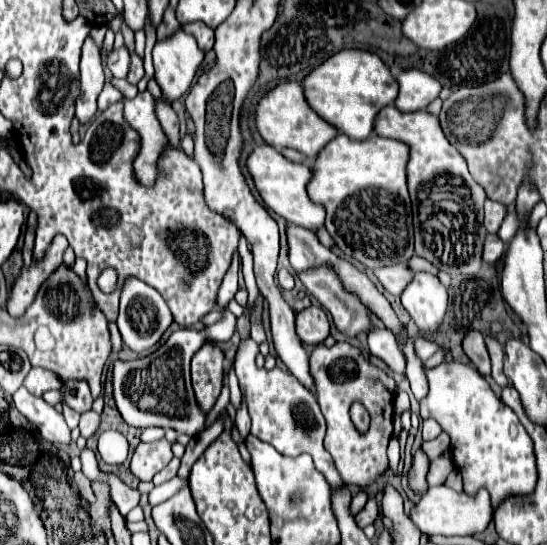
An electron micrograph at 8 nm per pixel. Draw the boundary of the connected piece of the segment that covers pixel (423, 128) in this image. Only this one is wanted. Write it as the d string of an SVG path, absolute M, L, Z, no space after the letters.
M394 105L382 109L376 117L376 125L374 131L380 137L390 137L390 139L398 139L410 145L410 161L408 161L408 189L412 195L412 201L416 201L418 191L422 189L422 185L426 185L428 181L432 181L432 177L442 177L444 173L452 173L458 175L464 185L468 185L470 189L470 197L476 205L476 209L484 209L484 201L486 201L486 193L480 185L476 185L476 181L472 179L468 165L464 163L464 157L458 153L458 149L444 137L444 131L440 129L440 121L436 115L428 113L428 111L414 111L414 113L404 113L400 109L396 109Z

